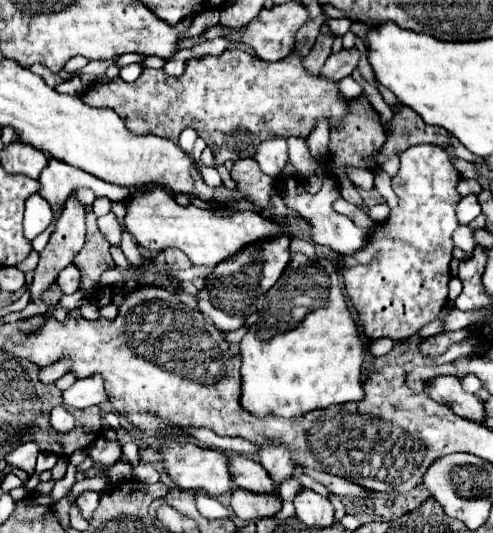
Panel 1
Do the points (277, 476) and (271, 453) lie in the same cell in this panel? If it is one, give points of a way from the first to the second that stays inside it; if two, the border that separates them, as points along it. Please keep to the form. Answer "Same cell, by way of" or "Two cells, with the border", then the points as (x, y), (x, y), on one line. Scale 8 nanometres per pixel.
Same cell, by way of (279, 468)

